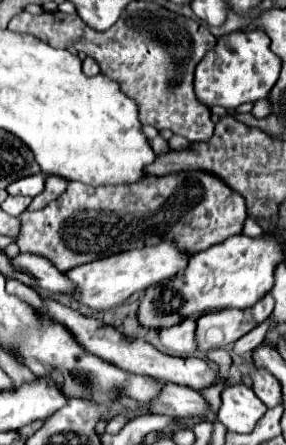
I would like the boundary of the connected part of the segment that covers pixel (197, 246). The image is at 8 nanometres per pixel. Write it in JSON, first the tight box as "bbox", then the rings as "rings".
{"bbox":[17,173,247,273],"rings":[[[177,173],[177,177],[149,177],[149,181],[141,181],[141,185],[117,185],[117,189],[113,187],[97,187],[97,189],[91,189],[87,185],[81,185],[81,183],[69,183],[65,193],[61,197],[57,197],[55,201],[51,201],[49,205],[45,205],[41,211],[25,211],[21,215],[21,233],[17,235],[17,245],[21,251],[27,251],[27,253],[37,253],[45,259],[49,259],[61,273],[77,267],[77,265],[83,265],[83,263],[89,263],[89,261],[95,261],[95,259],[101,259],[101,257],[109,257],[109,255],[117,255],[117,253],[123,253],[123,251],[129,251],[129,249],[143,249],[147,245],[159,245],[161,241],[169,239],[175,243],[177,249],[181,249],[183,253],[197,253],[197,251],[203,251],[203,249],[209,249],[211,245],[217,245],[221,241],[225,241],[227,237],[231,235],[239,235],[243,233],[243,223],[247,219],[247,211],[245,211],[245,201],[241,195],[233,193],[225,183],[217,181],[217,177],[209,177],[209,173]]]}

